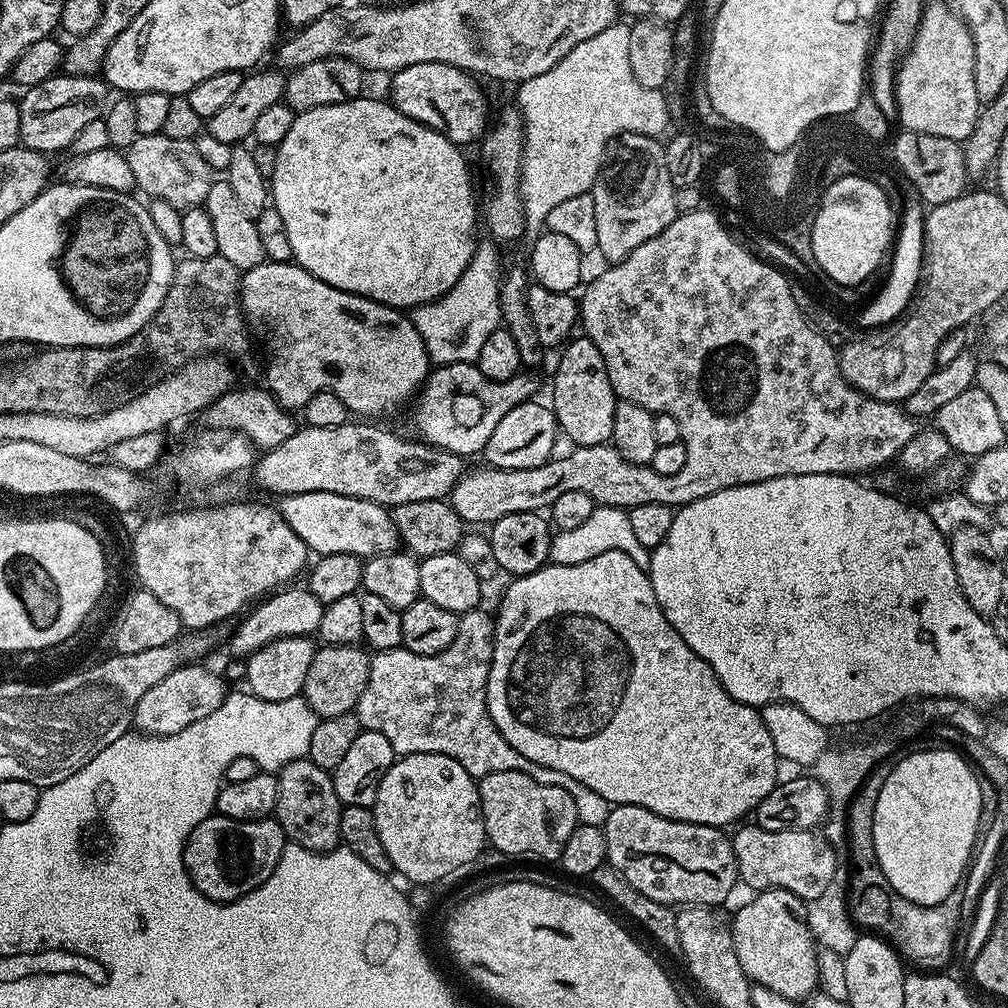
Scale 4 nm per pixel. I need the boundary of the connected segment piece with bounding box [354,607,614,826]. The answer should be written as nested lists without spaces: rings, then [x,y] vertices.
[[[478,607],[463,613],[458,630],[454,634],[454,642],[438,654],[414,654],[402,646],[375,653],[371,657],[372,665],[366,690],[362,690],[362,698],[354,709],[361,729],[383,734],[390,741],[390,746],[394,746],[397,757],[441,752],[454,758],[454,762],[458,762],[458,766],[462,766],[462,770],[466,770],[474,778],[494,774],[498,770],[518,770],[522,774],[530,774],[530,778],[534,778],[534,782],[542,782],[542,786],[562,786],[562,790],[566,790],[566,794],[574,798],[579,823],[586,826],[603,826],[614,807],[609,800],[590,790],[590,786],[582,786],[582,782],[570,778],[570,774],[562,774],[558,770],[538,766],[530,762],[530,758],[522,758],[522,754],[518,754],[518,750],[514,750],[514,746],[510,746],[510,742],[506,742],[506,738],[502,738],[502,734],[494,726],[488,713],[486,686],[494,654],[492,643],[496,633],[496,621],[491,611],[484,611],[483,607]]]

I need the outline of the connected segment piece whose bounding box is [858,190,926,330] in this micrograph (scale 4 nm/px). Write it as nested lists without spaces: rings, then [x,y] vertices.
[[[910,190],[908,192],[902,214],[902,222],[900,224],[899,221],[890,254],[888,277],[875,293],[875,296],[868,302],[871,303],[861,312],[858,318],[859,324],[864,328],[876,330],[897,321],[911,305],[919,287],[919,282],[923,277],[924,217],[926,215],[926,208],[915,191]]]

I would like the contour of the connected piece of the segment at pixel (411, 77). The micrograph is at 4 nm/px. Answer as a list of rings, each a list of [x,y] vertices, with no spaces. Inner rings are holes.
[[[418,62],[418,66],[406,66],[391,73],[390,80],[391,104],[406,114],[406,118],[417,120],[427,128],[440,132],[452,144],[475,145],[490,127],[488,100],[480,89],[481,81],[473,73],[442,62]]]

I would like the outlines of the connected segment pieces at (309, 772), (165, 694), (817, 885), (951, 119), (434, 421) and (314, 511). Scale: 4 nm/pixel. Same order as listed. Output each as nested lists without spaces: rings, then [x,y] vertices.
[[[307,758],[295,760],[280,769],[278,782],[278,802],[274,819],[282,826],[285,837],[291,843],[311,852],[330,852],[340,844],[340,809],[338,794],[334,794],[331,771],[322,766],[314,766]]]
[[[193,662],[176,668],[158,686],[146,690],[142,694],[142,702],[138,702],[134,724],[143,735],[146,736],[169,736],[178,734],[178,730],[186,730],[198,718],[206,718],[222,706],[226,695],[226,680],[223,675],[211,672],[208,668],[200,668],[199,663]]]
[[[748,822],[740,827],[735,829],[736,833],[731,833],[730,839],[739,879],[743,883],[745,880],[752,890],[781,888],[799,896],[804,902],[816,900],[819,896],[829,895],[830,889],[828,887],[831,886],[832,879],[836,876],[836,852],[822,837],[816,836],[820,834],[806,830],[762,830],[755,822]]]
[[[929,3],[925,7],[912,45],[899,63],[895,78],[898,120],[904,123],[901,125],[909,132],[938,134],[938,138],[963,142],[974,130],[974,122],[982,107],[978,90],[974,86],[974,38],[967,24],[947,3],[944,4]]]
[[[442,364],[433,367],[429,371],[427,380],[424,381],[415,397],[416,413],[412,420],[416,423],[415,435],[425,444],[431,444],[433,448],[441,448],[447,452],[453,452],[465,458],[483,453],[486,442],[490,442],[490,434],[494,434],[498,422],[514,410],[514,406],[527,404],[533,399],[536,392],[536,384],[525,374],[517,374],[505,380],[491,380],[482,374],[482,370],[471,364]]]
[[[329,492],[294,494],[283,497],[279,502],[280,517],[290,526],[290,530],[294,530],[294,534],[298,534],[298,538],[302,538],[308,549],[320,556],[354,554],[367,558],[395,552],[401,547],[400,535],[392,521],[392,513],[380,504]]]

